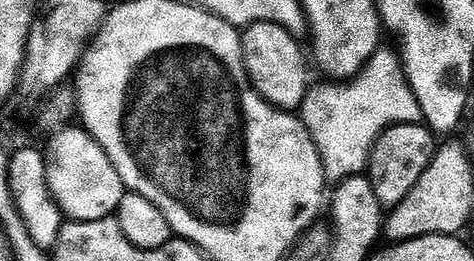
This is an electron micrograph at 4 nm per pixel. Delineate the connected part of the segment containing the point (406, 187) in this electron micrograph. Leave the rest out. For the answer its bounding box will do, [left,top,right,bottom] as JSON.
[366,124,437,208]

